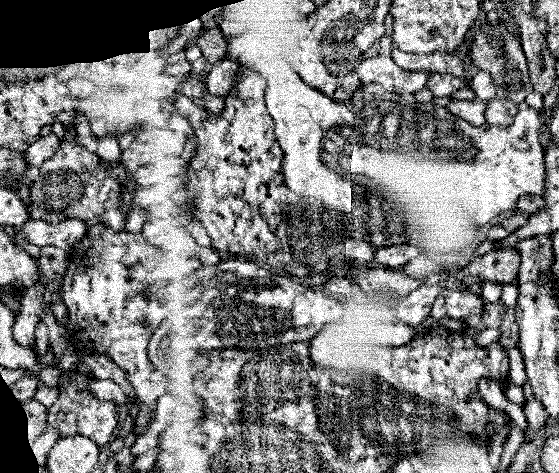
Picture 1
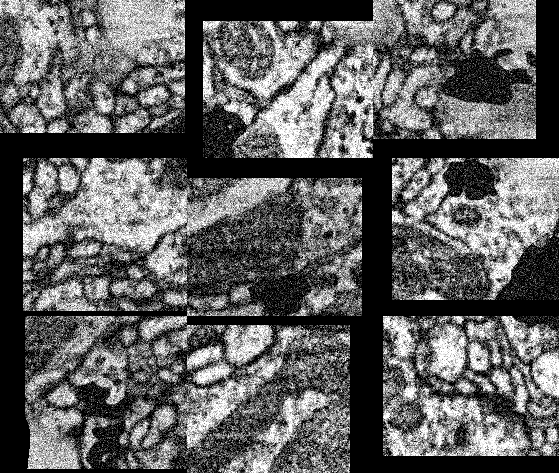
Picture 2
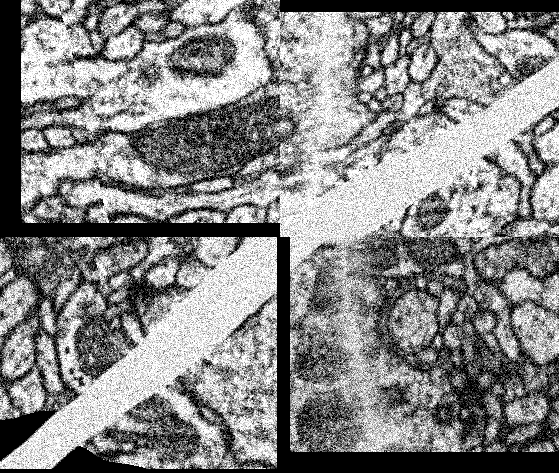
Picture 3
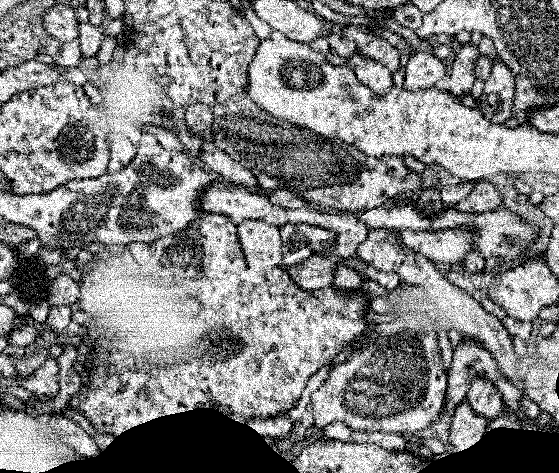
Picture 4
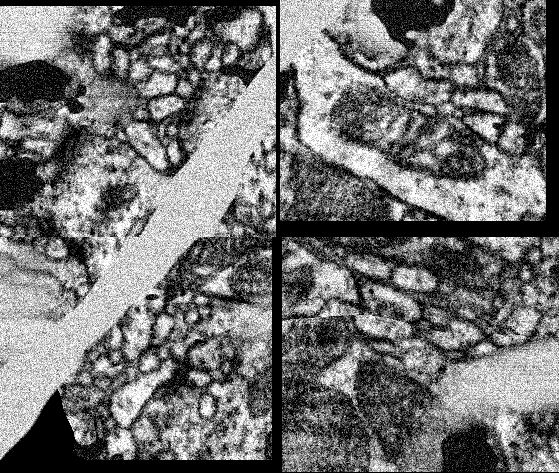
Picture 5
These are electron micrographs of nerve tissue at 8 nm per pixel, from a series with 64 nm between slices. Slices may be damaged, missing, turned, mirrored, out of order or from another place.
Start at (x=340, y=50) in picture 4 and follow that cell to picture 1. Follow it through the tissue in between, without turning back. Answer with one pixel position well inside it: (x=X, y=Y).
(x=441, y=85)

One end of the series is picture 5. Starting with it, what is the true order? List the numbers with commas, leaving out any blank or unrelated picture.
5, 1, 2, 3, 4

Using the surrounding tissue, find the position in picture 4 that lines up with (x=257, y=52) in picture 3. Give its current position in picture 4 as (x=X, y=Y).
(x=249, y=64)

